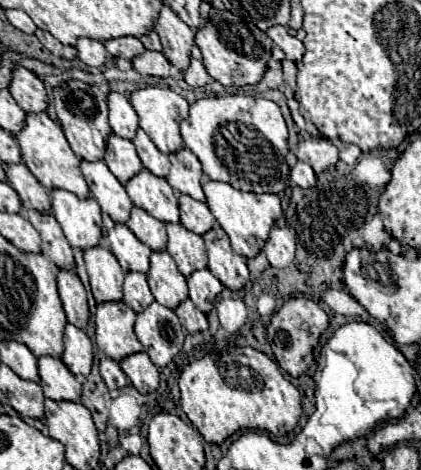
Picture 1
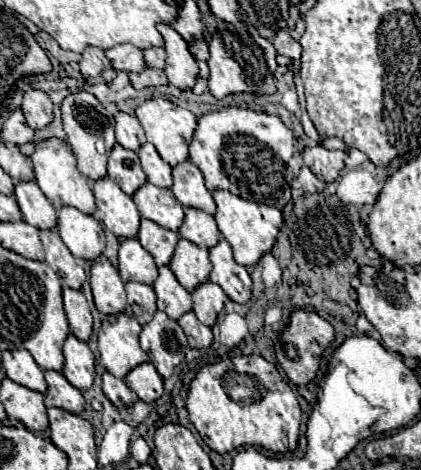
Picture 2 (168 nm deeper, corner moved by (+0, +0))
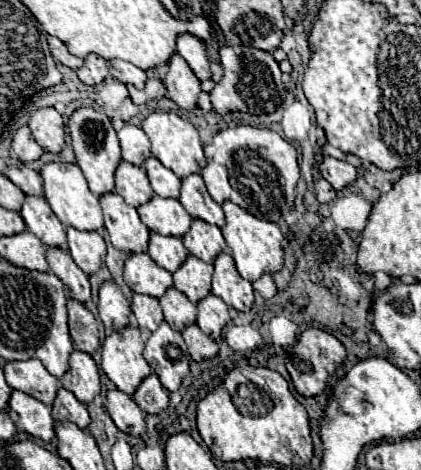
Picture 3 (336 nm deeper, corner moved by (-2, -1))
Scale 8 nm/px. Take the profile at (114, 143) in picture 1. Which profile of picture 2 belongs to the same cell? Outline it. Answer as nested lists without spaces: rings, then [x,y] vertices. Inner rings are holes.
[[[121,145],[113,147],[107,169],[109,169],[109,179],[115,181],[127,195],[133,195],[147,181],[137,153],[121,149]]]

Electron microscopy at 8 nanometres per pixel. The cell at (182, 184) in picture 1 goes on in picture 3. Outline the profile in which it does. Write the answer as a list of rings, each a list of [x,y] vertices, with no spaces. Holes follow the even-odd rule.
[[[189,174],[181,180],[181,196],[179,202],[183,204],[183,208],[193,216],[193,218],[201,218],[209,224],[215,226],[223,226],[225,224],[225,216],[221,206],[209,196],[201,174]]]

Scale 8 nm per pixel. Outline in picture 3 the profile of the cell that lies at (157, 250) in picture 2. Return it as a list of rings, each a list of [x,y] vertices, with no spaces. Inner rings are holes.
[[[151,232],[151,236],[149,236],[149,250],[147,250],[147,254],[161,268],[165,268],[169,272],[175,272],[185,262],[185,258],[189,256],[189,252],[183,246],[181,238],[163,236],[163,234],[155,234],[155,232]]]

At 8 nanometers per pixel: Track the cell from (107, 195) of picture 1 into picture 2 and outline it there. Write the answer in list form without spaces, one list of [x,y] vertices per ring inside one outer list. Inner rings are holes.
[[[111,179],[95,181],[93,193],[97,199],[97,219],[101,219],[119,239],[135,239],[139,231],[139,211],[133,199],[125,195]]]

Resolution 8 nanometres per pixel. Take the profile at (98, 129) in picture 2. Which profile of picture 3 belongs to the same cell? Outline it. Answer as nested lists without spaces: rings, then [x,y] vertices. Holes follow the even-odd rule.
[[[81,106],[73,112],[67,126],[69,126],[69,134],[71,134],[73,152],[77,156],[77,166],[83,170],[83,176],[85,176],[91,192],[95,196],[111,192],[113,190],[113,174],[121,160],[117,132],[115,132],[111,120],[103,112],[95,110],[93,106]]]

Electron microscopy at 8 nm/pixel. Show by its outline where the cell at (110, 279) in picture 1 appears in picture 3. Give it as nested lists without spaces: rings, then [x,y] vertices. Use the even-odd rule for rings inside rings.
[[[113,280],[101,284],[97,308],[99,308],[99,318],[103,320],[107,332],[119,330],[129,324],[129,314],[131,314],[129,300]]]

